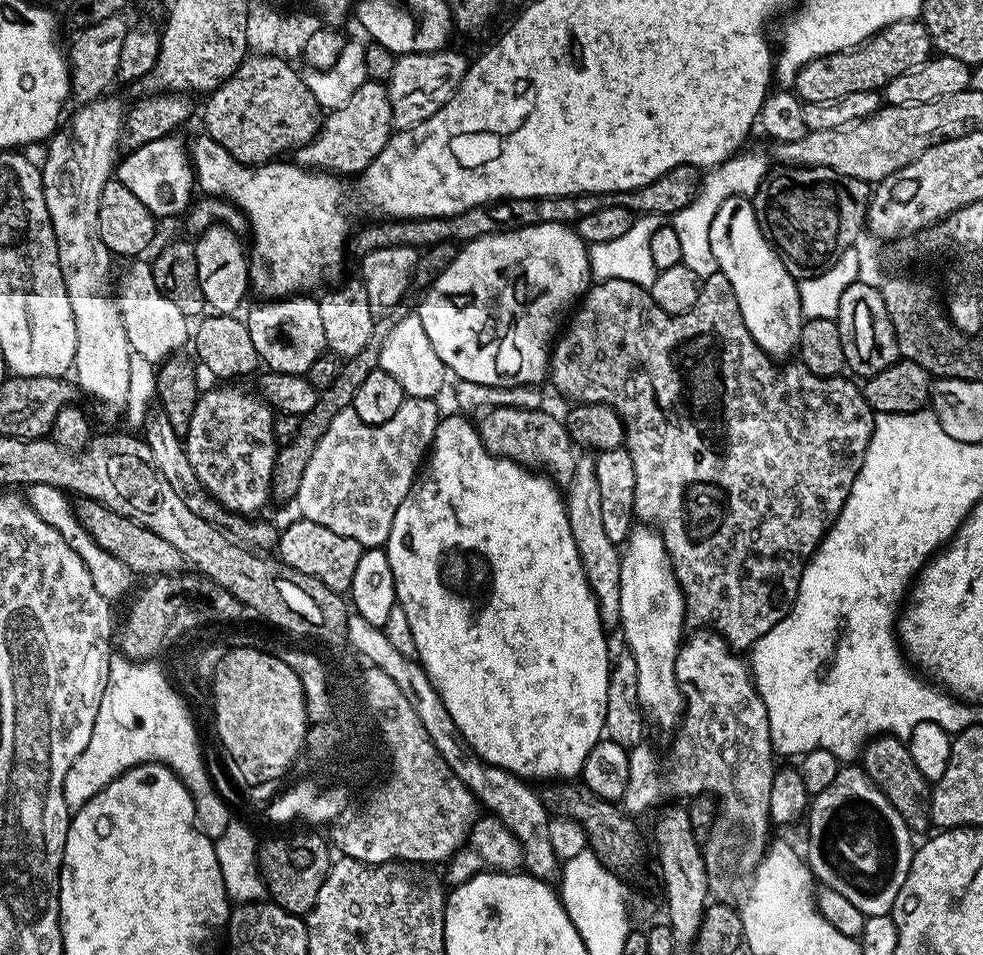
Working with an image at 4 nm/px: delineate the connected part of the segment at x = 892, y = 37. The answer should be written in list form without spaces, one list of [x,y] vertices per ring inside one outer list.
[[[923,19],[899,20],[886,26],[881,32],[864,41],[859,48],[847,52],[835,52],[822,58],[814,58],[802,66],[796,76],[794,92],[804,104],[810,102],[834,102],[855,92],[882,90],[898,74],[906,74],[922,66],[933,55],[932,39]]]

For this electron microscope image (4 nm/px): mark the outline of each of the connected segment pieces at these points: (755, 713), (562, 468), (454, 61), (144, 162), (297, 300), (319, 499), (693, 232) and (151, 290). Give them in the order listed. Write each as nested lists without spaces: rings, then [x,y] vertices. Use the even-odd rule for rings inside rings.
[[[696,630],[692,637],[680,645],[680,653],[676,655],[676,681],[680,687],[680,693],[684,696],[684,715],[678,725],[678,731],[675,733],[676,741],[672,744],[672,761],[668,764],[668,776],[672,779],[672,788],[676,792],[690,792],[689,794],[711,793],[718,801],[718,815],[715,817],[710,828],[707,829],[708,841],[705,839],[702,844],[706,870],[708,871],[708,886],[713,893],[724,892],[728,884],[736,884],[739,880],[747,881],[756,871],[756,867],[764,858],[764,853],[770,847],[768,840],[768,828],[770,829],[770,815],[768,807],[770,806],[770,782],[774,771],[774,753],[772,750],[772,739],[770,738],[770,722],[766,714],[766,706],[758,694],[756,684],[752,681],[752,673],[749,665],[739,660],[737,653],[728,647],[728,644],[717,632],[711,630]]]
[[[498,406],[489,408],[475,421],[476,433],[482,446],[491,456],[501,456],[503,460],[513,460],[526,468],[547,474],[557,485],[566,486],[574,478],[577,449],[574,447],[563,419],[551,416],[543,407],[515,408]]]
[[[445,50],[401,56],[396,61],[393,74],[386,81],[392,107],[392,127],[396,130],[413,128],[418,122],[426,122],[430,114],[438,114],[446,102],[458,90],[462,78],[468,72],[469,57],[460,52]]]
[[[174,134],[125,153],[117,163],[114,176],[160,220],[176,214],[183,215],[191,207],[192,192],[196,190],[195,169],[187,145]]]
[[[308,294],[270,298],[252,305],[244,321],[261,363],[272,372],[307,375],[327,349],[319,301]]]
[[[406,398],[399,406],[398,412],[381,425],[367,425],[366,422],[362,422],[352,407],[342,410],[342,414],[338,414],[338,418],[330,422],[330,430],[322,434],[322,442],[318,442],[313,452],[307,453],[305,460],[308,461],[304,464],[300,485],[294,492],[294,498],[301,506],[303,519],[326,526],[338,535],[352,538],[365,549],[387,545],[390,526],[394,526],[394,514],[398,514],[398,506],[402,506],[402,502],[412,491],[418,479],[422,458],[429,455],[432,439],[436,437],[436,427],[440,425],[442,419],[442,412],[436,409],[436,403],[435,399]],[[330,448],[332,448],[332,462],[334,456],[338,456],[340,460],[350,460],[348,464],[344,464],[350,466],[344,468],[344,472],[350,472],[350,482],[340,482],[356,486],[354,490],[350,490],[348,486],[348,494],[344,494],[346,492],[344,488],[330,488],[330,474],[338,472],[330,470]],[[368,496],[386,496],[396,500],[368,500]],[[338,508],[358,508],[358,510],[338,510]]]
[[[747,152],[707,169],[703,173],[700,192],[694,202],[671,217],[670,226],[678,234],[678,242],[682,242],[682,262],[698,278],[707,278],[718,271],[714,250],[710,250],[710,222],[714,222],[718,206],[722,206],[722,202],[731,196],[755,197],[762,181],[769,175],[767,158],[760,152]]]
[[[136,258],[129,264],[132,265],[125,270],[120,280],[120,317],[133,352],[142,354],[156,366],[177,355],[183,349],[180,347],[189,343],[190,320],[182,314],[182,310],[178,310],[178,306],[174,306],[174,302],[170,302],[170,298],[166,298],[166,294],[162,294],[162,290],[158,290],[152,265],[147,259],[144,261],[144,258]]]

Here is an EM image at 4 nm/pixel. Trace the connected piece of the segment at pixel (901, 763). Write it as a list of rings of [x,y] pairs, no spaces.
[[[891,734],[869,740],[862,753],[862,767],[871,780],[875,780],[876,787],[883,790],[888,801],[898,810],[898,814],[902,814],[902,818],[907,822],[913,833],[920,834],[920,832],[925,831],[924,833],[927,833],[929,831],[927,828],[930,828],[930,801],[933,785],[914,766],[914,758],[910,758],[910,750],[905,741],[899,740],[897,736]]]

